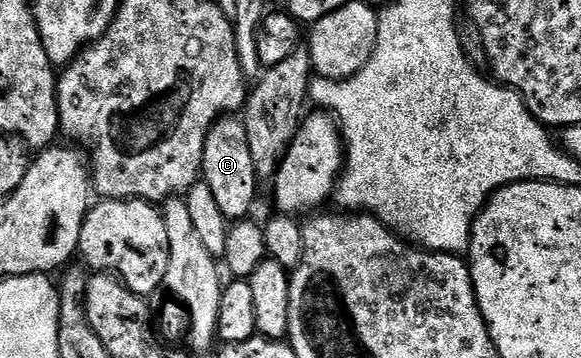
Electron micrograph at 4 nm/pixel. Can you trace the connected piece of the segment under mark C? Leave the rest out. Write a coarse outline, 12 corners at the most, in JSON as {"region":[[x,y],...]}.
{"region":[[242,117],[205,136],[201,180],[221,216],[244,221],[257,175]]}

